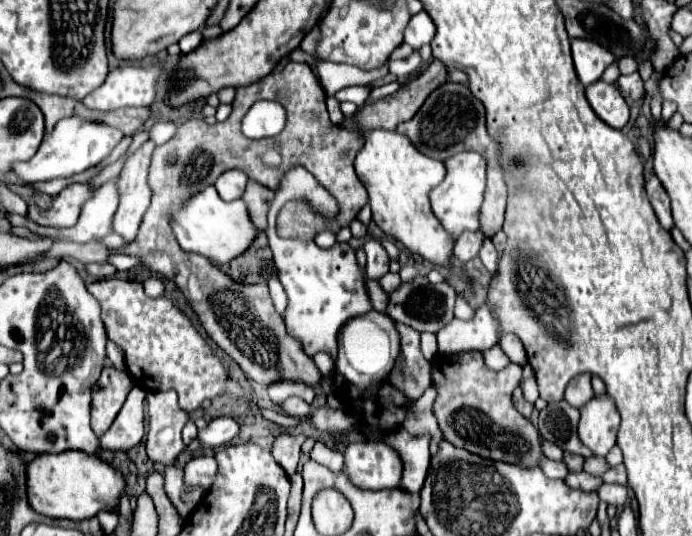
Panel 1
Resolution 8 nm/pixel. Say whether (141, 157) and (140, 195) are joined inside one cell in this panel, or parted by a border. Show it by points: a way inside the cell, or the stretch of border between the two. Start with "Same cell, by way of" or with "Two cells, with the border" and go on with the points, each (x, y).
Same cell, by way of (135, 165), (132, 191)

